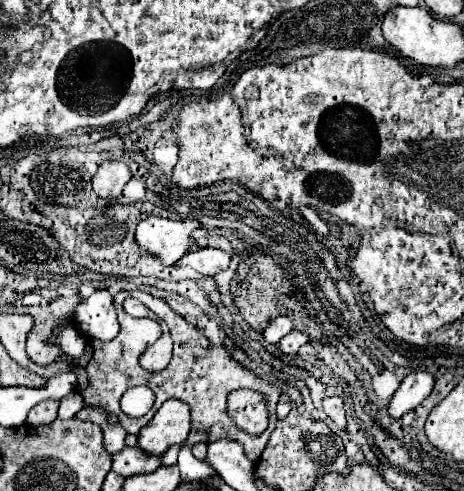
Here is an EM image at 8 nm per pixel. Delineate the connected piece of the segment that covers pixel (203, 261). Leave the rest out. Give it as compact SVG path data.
M202 247L198 251L190 251L186 253L176 265L182 267L192 267L204 275L216 275L220 271L226 271L228 265L230 265L230 255L220 251L220 249L214 249L214 247Z

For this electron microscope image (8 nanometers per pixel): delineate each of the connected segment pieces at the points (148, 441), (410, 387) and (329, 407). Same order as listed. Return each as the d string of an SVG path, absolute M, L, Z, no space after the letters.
M170 399L158 409L154 419L140 429L138 447L150 455L162 455L170 445L186 441L190 421L190 407L180 399Z
M412 371L410 375L404 377L404 381L400 383L398 391L394 393L390 405L388 405L388 413L392 417L402 417L404 413L416 409L426 395L430 395L434 389L434 375L428 371Z
M326 397L322 401L324 405L324 413L340 427L340 429L346 429L346 413L344 413L344 407L342 407L342 399L340 397Z

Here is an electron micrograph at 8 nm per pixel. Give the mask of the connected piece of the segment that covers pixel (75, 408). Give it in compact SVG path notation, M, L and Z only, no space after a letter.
M72 393L68 397L64 397L60 401L60 411L58 411L58 417L60 419L72 419L76 417L76 413L84 407L84 399L78 395L78 393Z

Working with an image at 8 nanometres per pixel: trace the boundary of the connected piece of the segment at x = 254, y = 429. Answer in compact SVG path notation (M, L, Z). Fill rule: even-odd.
M236 389L228 395L228 415L250 435L260 435L268 427L266 397L252 389Z

